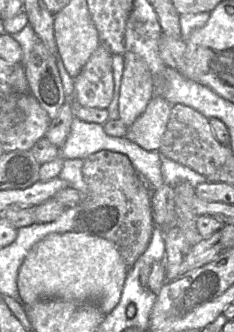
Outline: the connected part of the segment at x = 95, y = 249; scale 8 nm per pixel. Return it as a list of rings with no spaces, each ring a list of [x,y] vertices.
[[[76,231],[51,233],[28,251],[19,268],[17,285],[23,304],[52,298],[93,301],[107,315],[119,303],[128,271],[120,252],[109,240]]]

